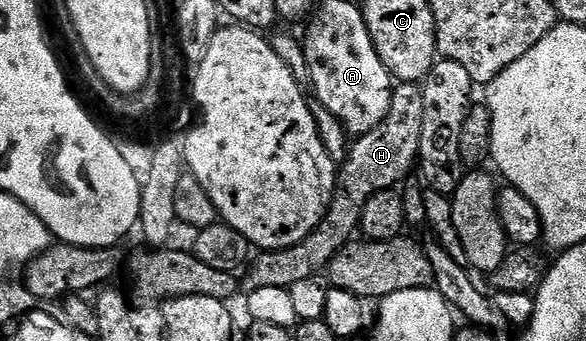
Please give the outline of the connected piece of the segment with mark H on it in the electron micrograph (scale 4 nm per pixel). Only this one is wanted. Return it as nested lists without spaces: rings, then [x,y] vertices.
[[[419,83],[394,84],[389,111],[384,119],[358,136],[348,146],[347,156],[337,167],[335,188],[323,220],[302,241],[280,251],[264,250],[247,275],[248,292],[262,287],[290,288],[305,279],[318,276],[342,247],[356,238],[359,221],[369,197],[398,188],[416,170],[421,145],[421,125],[425,125],[425,97]]]

